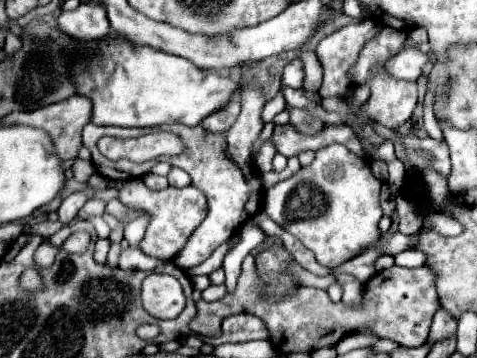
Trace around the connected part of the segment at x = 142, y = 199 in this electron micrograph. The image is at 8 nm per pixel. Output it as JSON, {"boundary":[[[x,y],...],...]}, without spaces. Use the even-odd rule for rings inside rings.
{"boundary":[[[140,178],[128,180],[122,186],[120,200],[122,200],[122,204],[130,204],[134,208],[142,208],[144,212],[150,214],[150,224],[146,228],[144,240],[140,242],[140,250],[144,254],[148,254],[152,258],[160,258],[164,262],[170,262],[172,258],[178,256],[182,246],[186,246],[186,240],[190,238],[190,234],[206,218],[206,212],[208,212],[206,196],[200,190],[196,190],[194,186],[186,186],[186,188],[168,186],[164,190],[154,192],[154,190],[146,188]]]}

